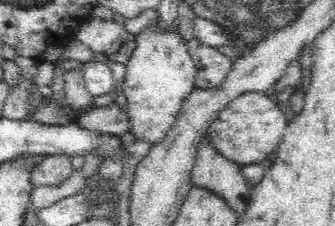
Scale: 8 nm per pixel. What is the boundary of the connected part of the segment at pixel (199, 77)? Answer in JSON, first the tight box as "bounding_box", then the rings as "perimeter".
{"bounding_box":[188,36,235,89],"perimeter":[[[197,36],[188,41],[188,46],[196,67],[196,87],[201,89],[217,87],[231,71],[235,59],[203,44]]]}

